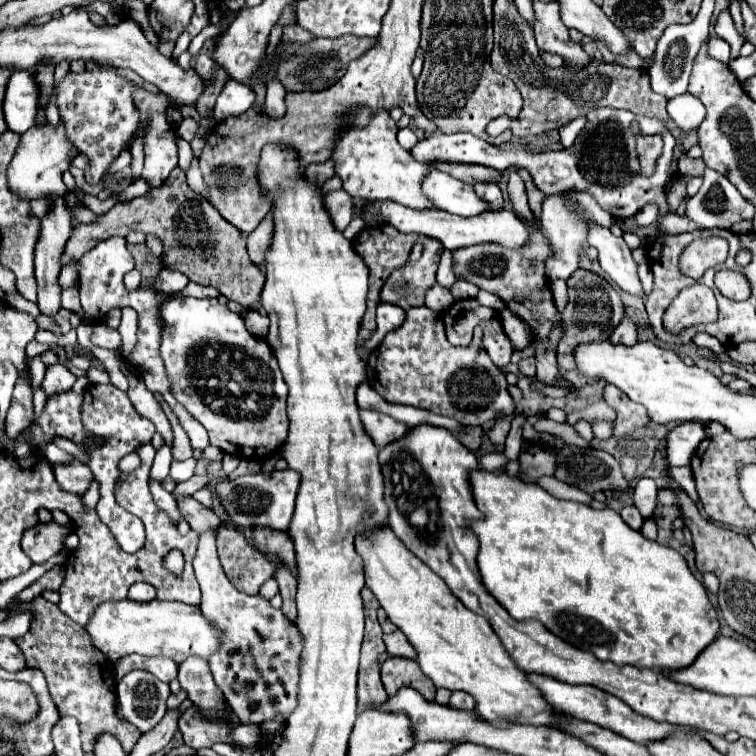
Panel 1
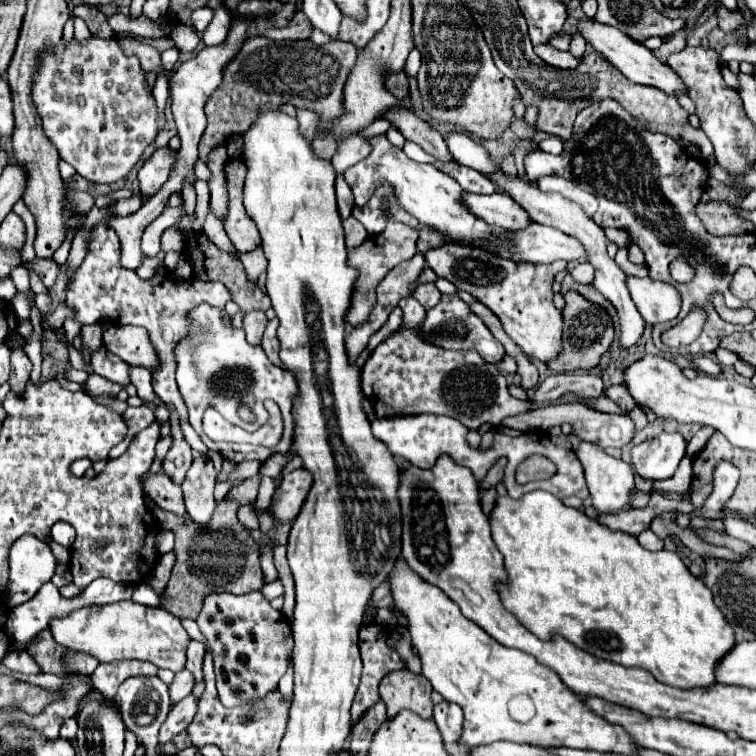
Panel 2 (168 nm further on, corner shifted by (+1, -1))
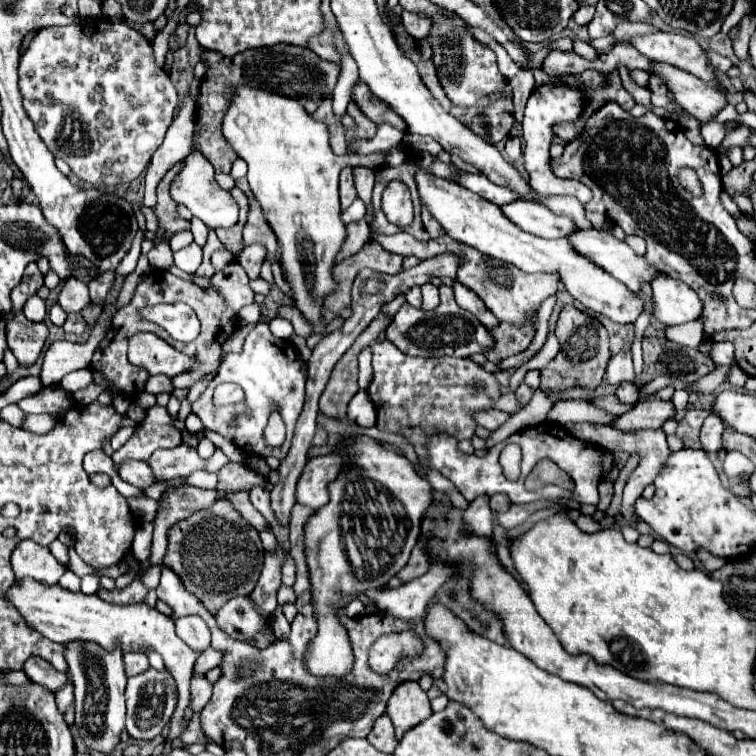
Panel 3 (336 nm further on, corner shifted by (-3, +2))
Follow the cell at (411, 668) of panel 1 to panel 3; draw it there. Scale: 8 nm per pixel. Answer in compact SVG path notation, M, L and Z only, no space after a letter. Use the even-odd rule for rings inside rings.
M406 682L392 692L386 714L396 728L396 740L402 740L410 728L418 726L432 714L432 708L426 692L418 686L418 682Z

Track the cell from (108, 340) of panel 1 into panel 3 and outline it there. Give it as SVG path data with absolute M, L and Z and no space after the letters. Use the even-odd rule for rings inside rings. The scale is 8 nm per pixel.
M136 334L128 340L128 360L150 374L178 376L198 368L198 360L174 350L154 334Z

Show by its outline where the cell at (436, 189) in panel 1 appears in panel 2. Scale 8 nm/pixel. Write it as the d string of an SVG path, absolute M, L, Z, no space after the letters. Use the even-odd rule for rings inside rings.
M462 193L462 205L478 219L486 221L488 225L504 227L508 231L516 231L530 221L530 215L508 195L492 193L492 195L478 195L478 193Z

